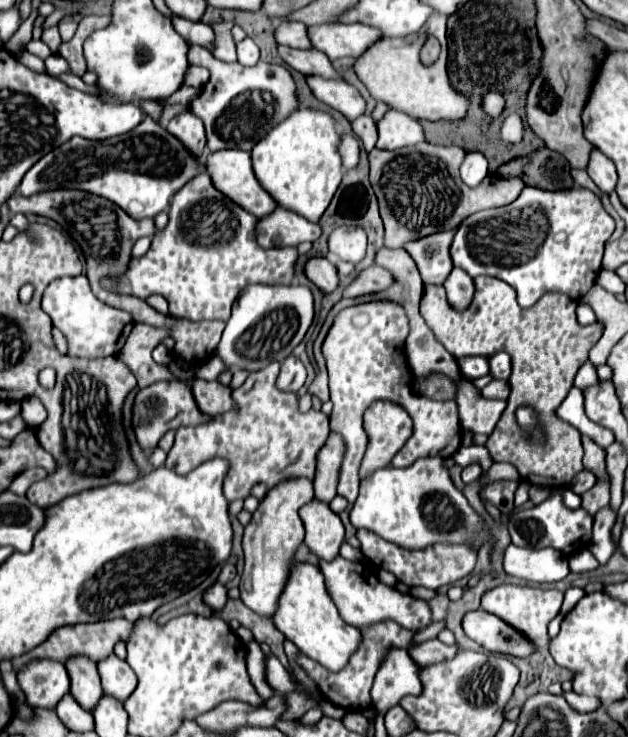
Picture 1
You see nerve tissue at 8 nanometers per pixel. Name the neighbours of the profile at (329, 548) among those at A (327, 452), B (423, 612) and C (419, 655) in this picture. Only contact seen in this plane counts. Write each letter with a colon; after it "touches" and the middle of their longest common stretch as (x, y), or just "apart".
A: touches (321, 500)
B: touches (328, 560)
C: apart

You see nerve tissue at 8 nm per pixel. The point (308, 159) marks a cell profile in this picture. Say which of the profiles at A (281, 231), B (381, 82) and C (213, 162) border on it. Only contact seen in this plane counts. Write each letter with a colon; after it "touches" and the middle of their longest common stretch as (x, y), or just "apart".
A: touches (297, 213)
B: apart
C: touches (259, 181)

